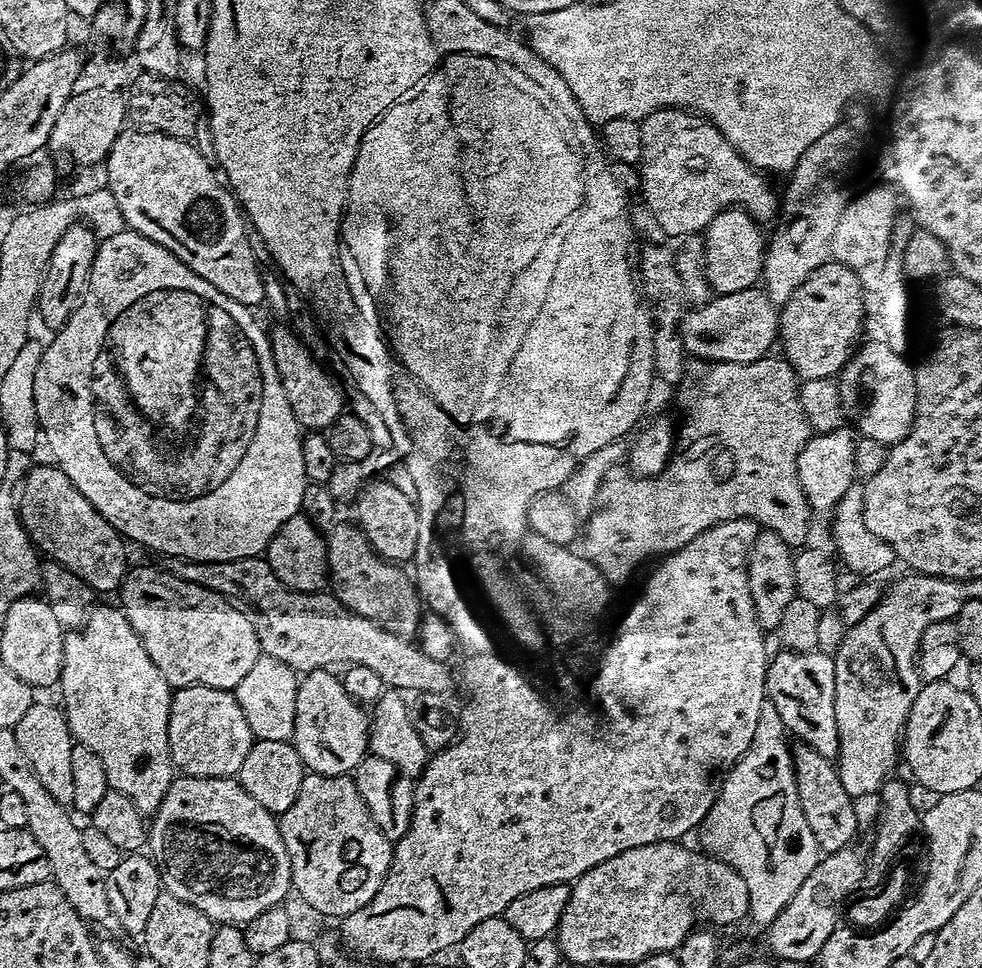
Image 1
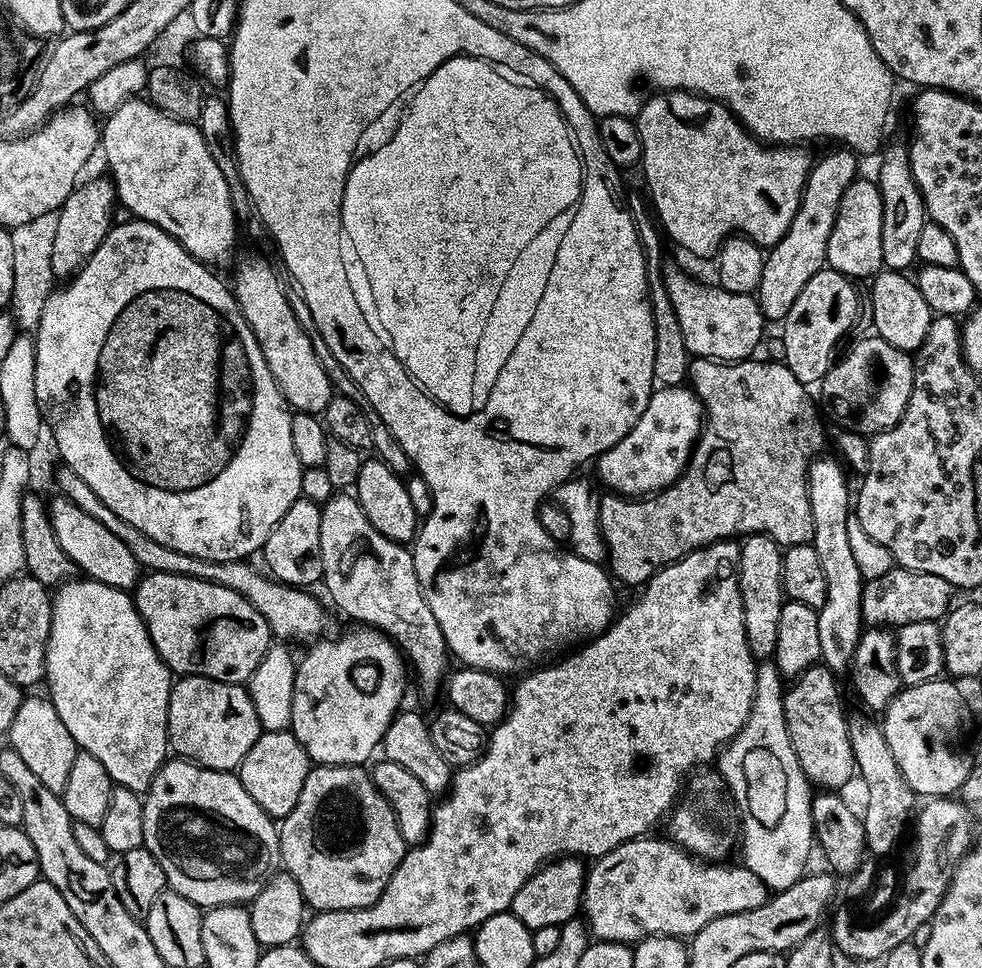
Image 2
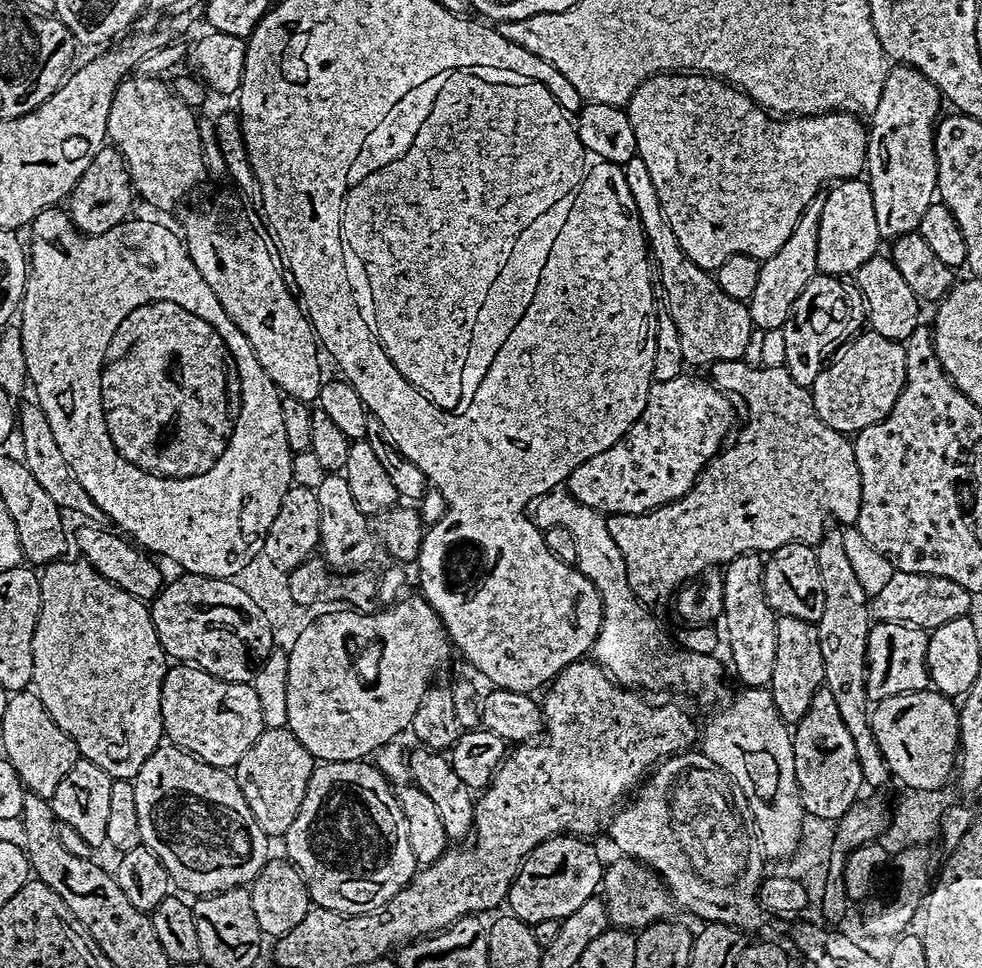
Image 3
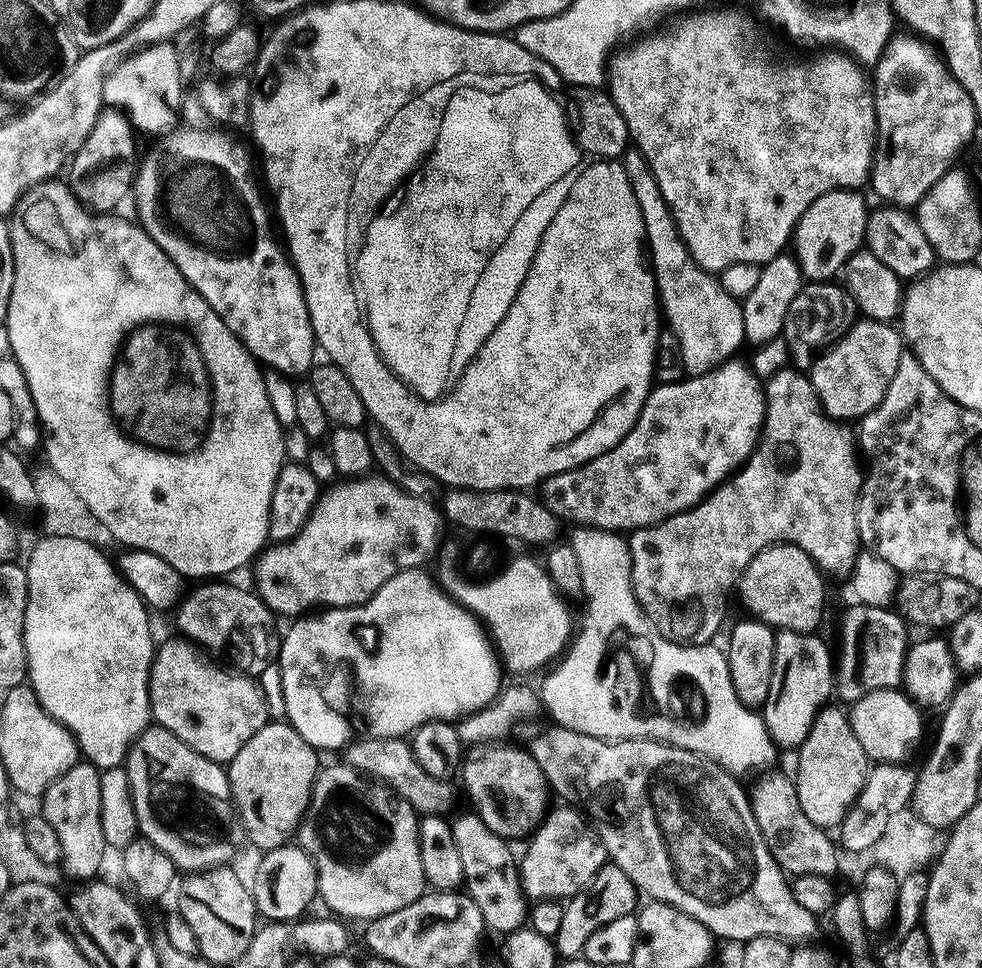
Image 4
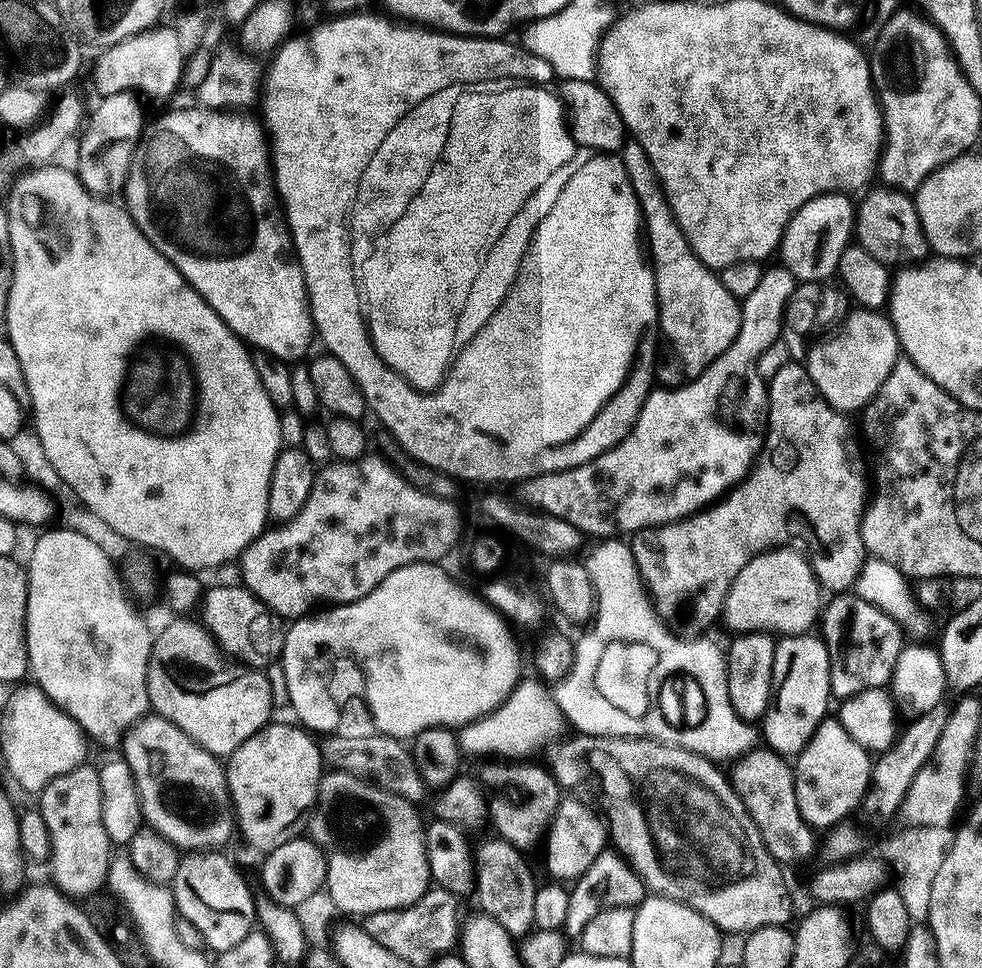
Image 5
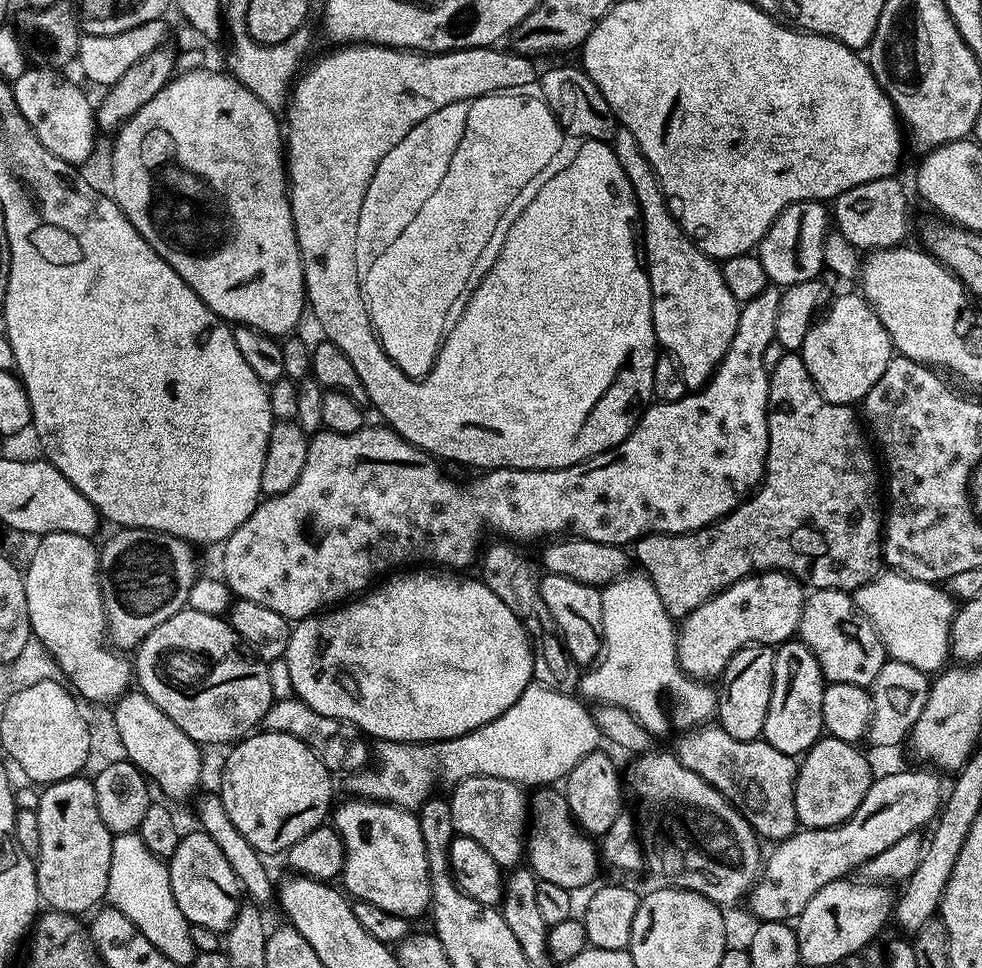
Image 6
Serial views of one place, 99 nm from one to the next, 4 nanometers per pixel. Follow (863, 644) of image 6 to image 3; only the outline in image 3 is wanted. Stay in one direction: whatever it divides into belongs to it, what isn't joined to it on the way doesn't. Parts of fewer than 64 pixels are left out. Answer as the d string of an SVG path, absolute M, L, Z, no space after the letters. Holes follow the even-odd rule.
M895 620L876 622L869 627L867 641L867 676L865 690L869 701L885 700L894 694L927 692L929 633L912 624L897 624Z

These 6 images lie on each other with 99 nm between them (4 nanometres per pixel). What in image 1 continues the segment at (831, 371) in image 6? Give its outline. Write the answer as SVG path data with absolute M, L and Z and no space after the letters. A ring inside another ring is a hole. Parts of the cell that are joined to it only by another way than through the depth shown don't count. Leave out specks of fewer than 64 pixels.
M883 339L863 344L853 351L838 374L840 406L843 415L853 420L851 423L861 437L891 446L906 438L914 422L916 373L913 365L908 365L909 357L895 352Z

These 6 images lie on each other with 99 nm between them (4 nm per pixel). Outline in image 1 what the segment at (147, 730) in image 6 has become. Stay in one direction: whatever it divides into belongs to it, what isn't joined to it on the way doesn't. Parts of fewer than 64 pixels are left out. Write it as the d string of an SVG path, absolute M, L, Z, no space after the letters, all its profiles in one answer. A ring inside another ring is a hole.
M181 775L173 779L162 806L150 820L150 849L162 869L162 884L182 902L198 906L220 926L246 926L258 914L283 905L293 891L290 858L282 842L277 817L267 812L235 779L198 778Z

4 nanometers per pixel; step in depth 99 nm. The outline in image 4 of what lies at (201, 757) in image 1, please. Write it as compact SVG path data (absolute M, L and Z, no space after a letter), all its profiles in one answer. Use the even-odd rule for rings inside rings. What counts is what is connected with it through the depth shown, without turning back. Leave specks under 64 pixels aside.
M175 638L176 640L168 640L164 645L155 649L152 658L152 673L148 679L148 703L150 705L150 716L159 727L170 730L170 734L174 734L182 742L186 742L186 746L190 746L198 754L202 754L206 758L217 762L227 762L234 758L234 754L238 754L238 750L242 750L242 746L246 746L246 742L250 742L250 738L254 738L254 734L258 734L258 730L262 730L264 724L269 723L270 715L268 711L267 698L264 697L263 690L259 683L251 676L245 676L235 670L229 670L227 667L219 668L212 659L209 658L197 645L189 642L184 638Z

